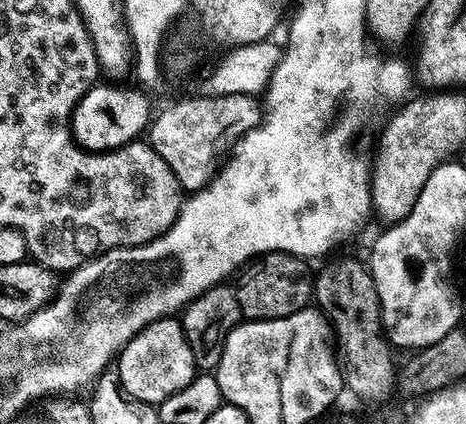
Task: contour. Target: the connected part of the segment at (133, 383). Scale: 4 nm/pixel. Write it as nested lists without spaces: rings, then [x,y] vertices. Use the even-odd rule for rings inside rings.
[[[176,317],[157,319],[134,335],[119,352],[116,370],[118,382],[126,393],[155,405],[190,384],[198,371],[181,320]]]

